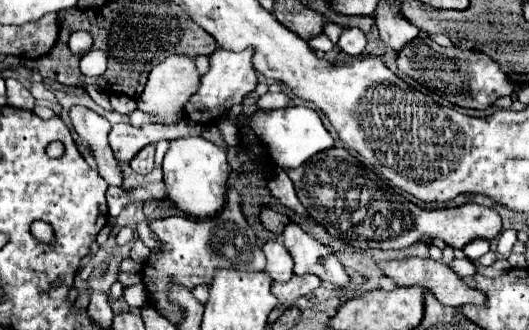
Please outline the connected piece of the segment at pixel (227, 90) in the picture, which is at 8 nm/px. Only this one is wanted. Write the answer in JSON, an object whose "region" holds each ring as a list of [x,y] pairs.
{"region":[[[246,48],[240,52],[232,52],[232,50],[216,50],[210,56],[210,70],[202,76],[202,84],[198,88],[196,94],[192,94],[192,98],[184,104],[184,112],[190,120],[200,122],[200,124],[214,124],[216,120],[226,116],[226,110],[234,104],[240,104],[242,98],[246,94],[250,94],[256,84],[256,70],[252,66],[252,56],[254,50]]]}

